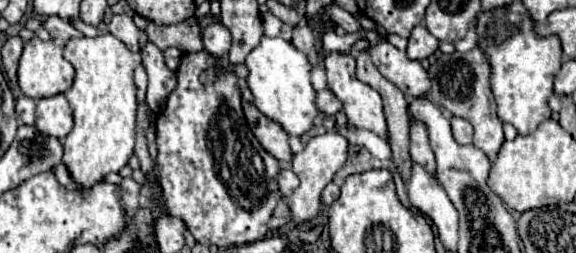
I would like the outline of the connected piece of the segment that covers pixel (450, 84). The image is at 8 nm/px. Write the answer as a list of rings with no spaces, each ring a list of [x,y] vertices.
[[[472,48],[466,54],[438,52],[430,60],[432,60],[428,68],[430,78],[432,78],[430,100],[434,104],[440,104],[454,116],[466,118],[474,126],[474,146],[480,148],[488,156],[490,162],[494,162],[504,142],[504,132],[502,132],[502,120],[496,114],[496,102],[494,102],[494,94],[488,82],[490,66],[486,62],[486,56],[478,48]]]

